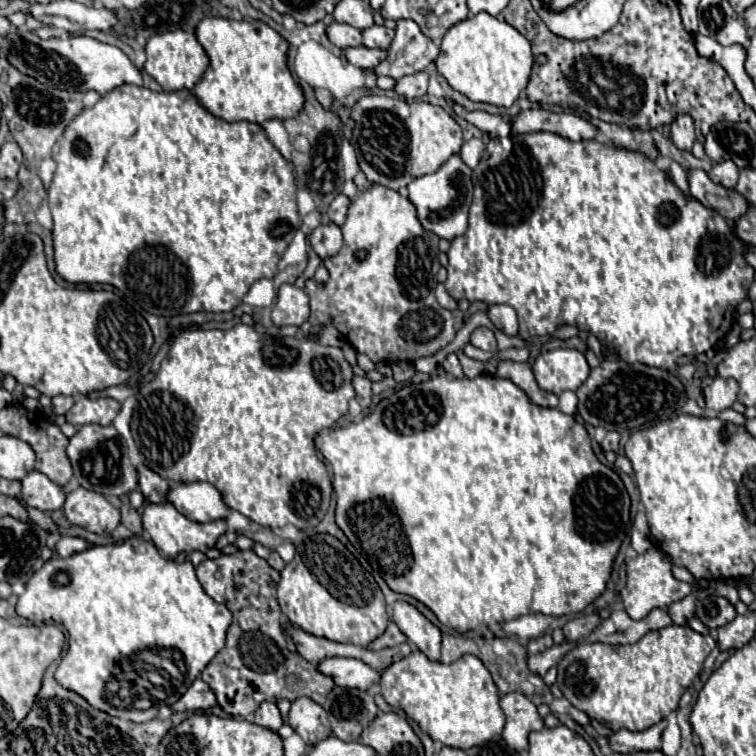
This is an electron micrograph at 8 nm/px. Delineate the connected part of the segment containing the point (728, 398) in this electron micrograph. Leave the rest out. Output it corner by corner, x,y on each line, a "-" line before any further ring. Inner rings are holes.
715,377
713,383
703,389
707,409
713,411
713,413
719,413
723,409
729,409
735,403
737,393
739,393
737,381
723,379
723,377

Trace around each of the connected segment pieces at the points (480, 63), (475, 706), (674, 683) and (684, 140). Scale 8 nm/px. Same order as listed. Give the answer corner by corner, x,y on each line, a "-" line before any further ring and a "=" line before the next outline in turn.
477,13
455,23
445,33
439,49
439,57
435,59
437,71
455,91
467,95
471,101
511,107
527,87
533,67
529,41
515,27
489,13
=
413,649
411,655
381,673
379,685
391,707
403,709
433,741
441,741
447,747
469,749
503,731
505,713
499,705
499,689
475,655
463,655
455,663
445,665
429,661
419,649
=
681,625
649,631
633,645
583,641
557,663
557,687
573,707
613,731
643,731
677,709
683,691
701,673
703,661
713,647
713,637
=
679,113
673,119
673,123
671,123
671,139
679,149
691,151
691,145
695,141
695,129
693,129
693,119
687,113

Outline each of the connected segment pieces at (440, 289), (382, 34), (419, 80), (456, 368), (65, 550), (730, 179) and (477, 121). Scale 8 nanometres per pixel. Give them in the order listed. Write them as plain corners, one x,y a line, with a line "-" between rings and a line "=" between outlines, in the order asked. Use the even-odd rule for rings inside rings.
439,283
435,288
434,293
438,303
443,308
448,310
455,310
458,308
458,302
449,295
444,287
444,284
=
371,25
369,29
363,29
363,45
365,47
379,47
387,49
393,41
393,29
387,29
383,25
=
421,71
421,73
413,73
397,79
393,91
405,99
419,99
427,93
427,83
429,83
429,75
=
451,353
451,355
447,355
447,359
443,361
443,365
441,365
449,375
453,375
453,377
457,377
457,379
461,379
461,377
465,377
463,375
463,371
461,371
461,363
459,363
459,359
457,359
457,355
455,353
=
61,537
55,545
53,545
53,553
61,555
61,557
69,557
81,549
87,549
89,543
81,537
=
721,161
721,163
713,165
713,169
709,171
709,177
711,177
711,181
717,181
719,185
725,185
731,189
737,185
739,169
733,161
=
447,99
447,103
451,105
451,109
455,111
457,117
473,123
475,127
479,127
483,133
489,133
491,137
507,137
511,133
511,125
507,119
503,119
501,115
489,115
485,111
467,111
465,107
457,105
455,101

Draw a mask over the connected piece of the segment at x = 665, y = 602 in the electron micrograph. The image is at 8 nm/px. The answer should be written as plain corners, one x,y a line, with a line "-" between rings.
651,547
649,551
637,555
627,563
627,587
619,593
621,601
625,605
625,611
631,619
643,619
651,609
655,607
669,607
671,603
679,601
681,597
693,593
693,587
689,583
683,583
673,577
671,573
671,557
663,553
657,547

